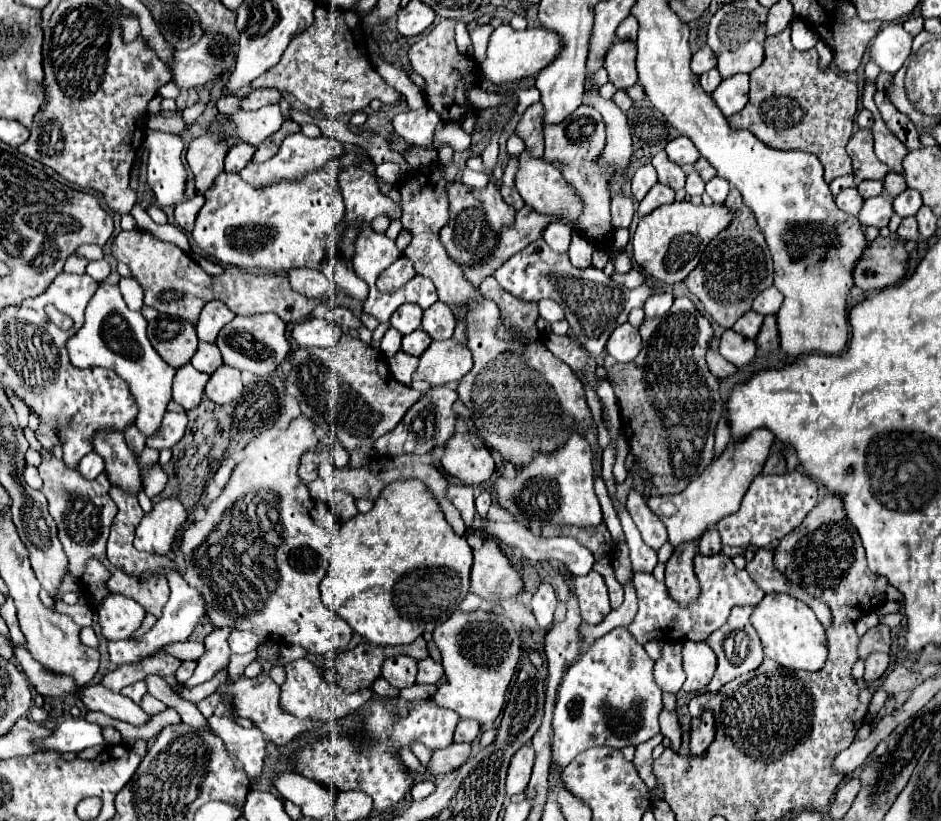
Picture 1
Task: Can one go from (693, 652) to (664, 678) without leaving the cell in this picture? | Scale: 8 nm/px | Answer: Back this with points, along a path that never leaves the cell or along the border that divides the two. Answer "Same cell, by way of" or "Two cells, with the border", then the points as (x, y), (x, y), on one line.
Two cells, with the border (682, 689), (682, 686), (684, 685), (686, 679), (686, 675), (682, 664), (683, 641)

